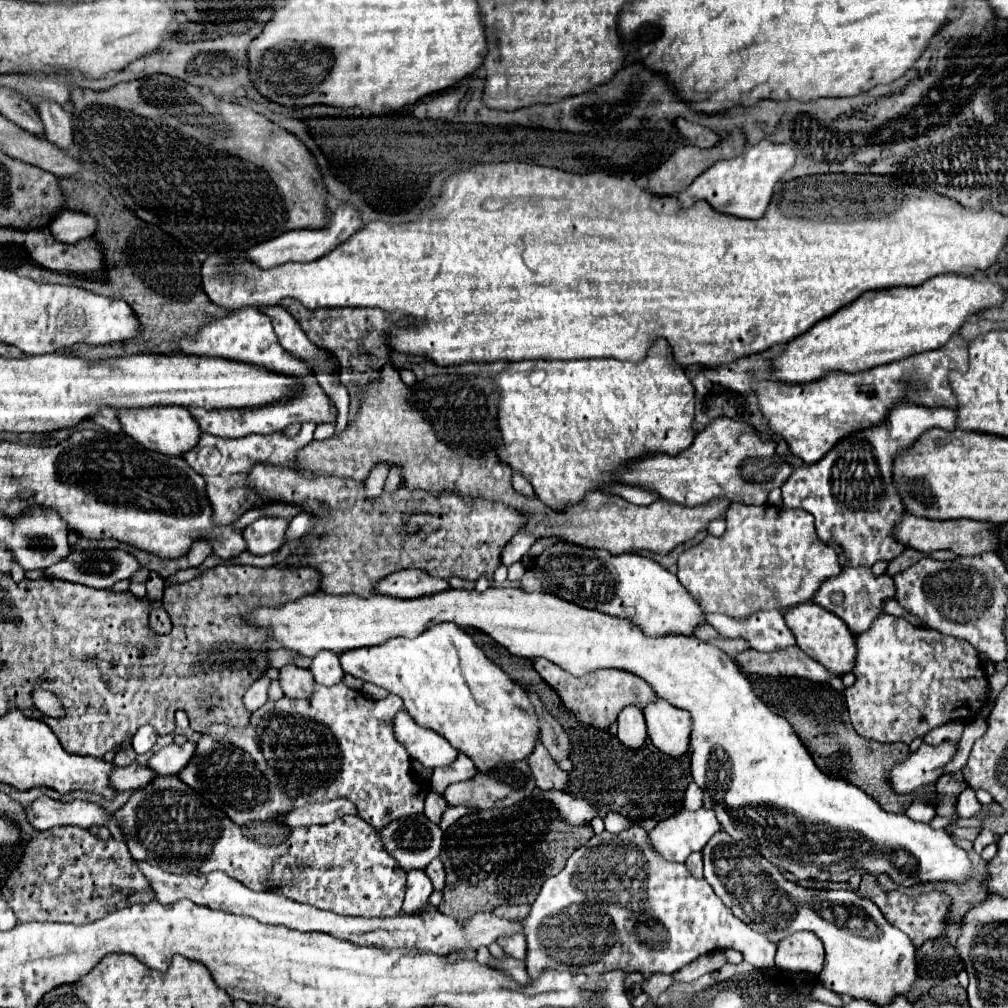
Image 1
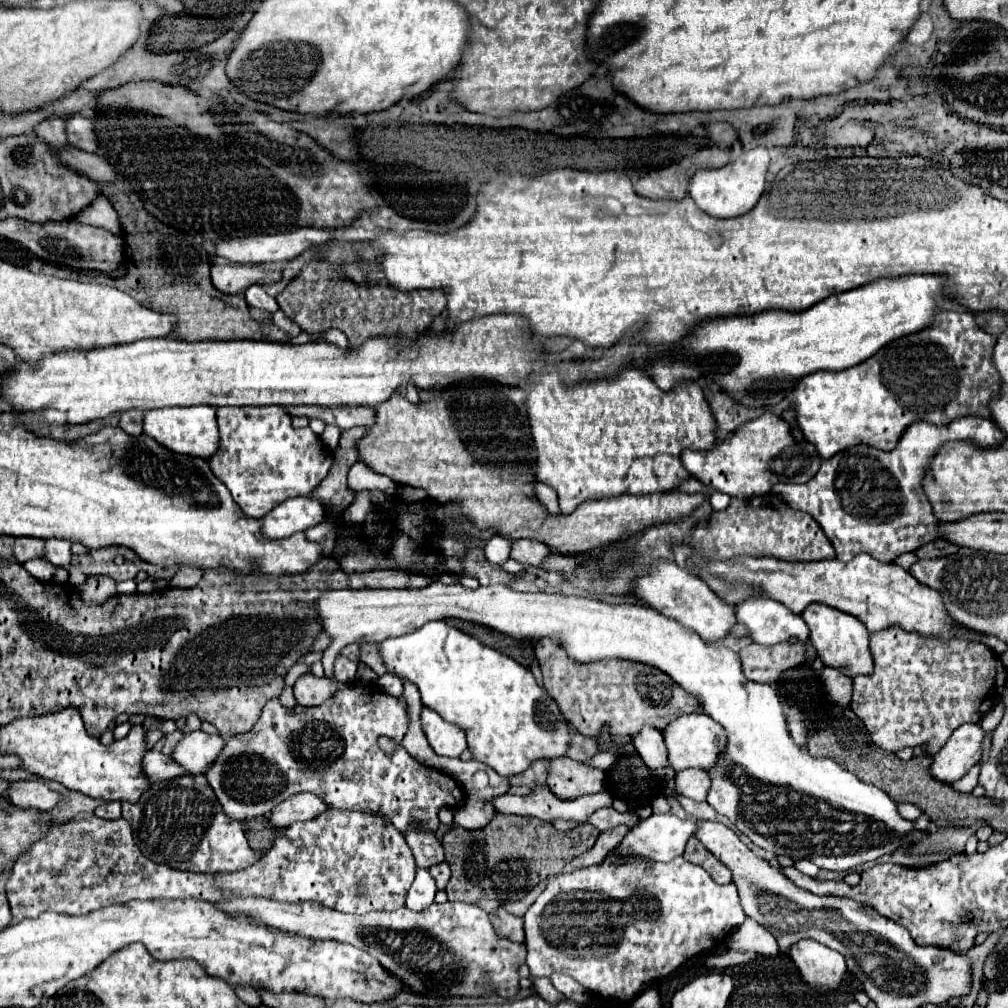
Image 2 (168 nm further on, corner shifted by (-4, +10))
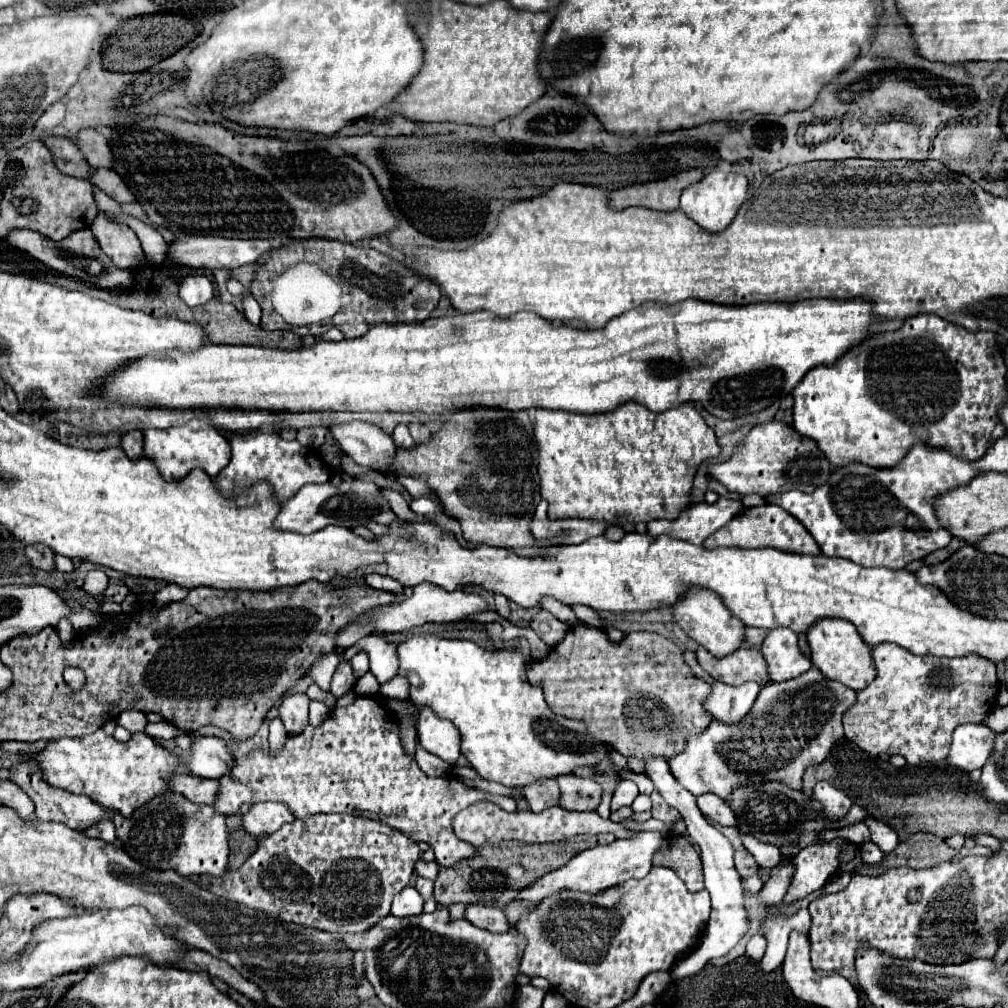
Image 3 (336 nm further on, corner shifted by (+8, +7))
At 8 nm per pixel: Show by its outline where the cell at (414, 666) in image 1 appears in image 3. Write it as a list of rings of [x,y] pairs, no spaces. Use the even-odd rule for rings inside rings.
[[[414,635],[408,641],[398,645],[398,657],[400,657],[400,675],[408,675],[410,679],[410,701],[416,707],[432,707],[436,711],[438,717],[442,719],[450,719],[462,733],[462,753],[466,755],[466,759],[472,763],[472,767],[478,771],[480,777],[484,777],[486,781],[496,781],[502,785],[510,785],[510,787],[524,787],[530,785],[538,779],[546,779],[546,777],[560,777],[560,775],[570,775],[574,773],[574,769],[578,767],[594,767],[598,765],[602,759],[606,759],[610,755],[606,743],[602,741],[594,741],[588,735],[588,729],[582,721],[574,721],[574,719],[564,719],[556,713],[550,711],[550,707],[544,701],[544,691],[540,687],[532,687],[526,679],[526,663],[520,651],[514,649],[498,649],[498,651],[484,651],[482,647],[478,647],[472,641],[462,641],[462,639],[442,639],[442,637],[434,637],[434,635]]]

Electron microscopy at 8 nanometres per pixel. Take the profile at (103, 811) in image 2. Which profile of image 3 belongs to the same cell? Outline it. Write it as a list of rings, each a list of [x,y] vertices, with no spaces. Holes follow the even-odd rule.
[[[104,819],[96,825],[92,825],[88,831],[86,831],[88,837],[94,837],[94,839],[102,839],[102,841],[114,841],[116,835],[114,835],[114,823],[112,819]]]

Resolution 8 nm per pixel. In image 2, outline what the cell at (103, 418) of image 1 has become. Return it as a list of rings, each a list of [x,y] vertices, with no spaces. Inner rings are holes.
[[[138,408],[124,410],[124,412],[120,414],[118,426],[120,426],[124,432],[128,432],[128,434],[138,436],[138,434],[142,434],[142,414],[144,414],[144,412],[138,410]]]

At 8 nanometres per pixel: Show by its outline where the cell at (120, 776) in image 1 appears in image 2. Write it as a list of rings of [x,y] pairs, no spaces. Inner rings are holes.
[[[148,750],[144,754],[142,772],[150,782],[170,780],[170,778],[176,778],[180,774],[186,774],[182,770],[182,766],[178,766],[170,756],[164,756],[162,752],[156,752],[156,750]]]

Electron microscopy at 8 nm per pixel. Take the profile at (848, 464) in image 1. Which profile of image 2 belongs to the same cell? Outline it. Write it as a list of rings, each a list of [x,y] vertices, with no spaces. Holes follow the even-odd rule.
[[[972,414],[954,418],[944,426],[916,420],[904,430],[894,450],[886,452],[866,444],[846,448],[824,460],[816,476],[806,484],[776,484],[772,492],[790,508],[816,518],[836,548],[838,560],[848,562],[866,552],[880,562],[892,562],[896,556],[940,538],[930,502],[920,486],[920,478],[938,446],[946,440],[974,440],[978,446],[998,446],[1004,438],[992,420]]]

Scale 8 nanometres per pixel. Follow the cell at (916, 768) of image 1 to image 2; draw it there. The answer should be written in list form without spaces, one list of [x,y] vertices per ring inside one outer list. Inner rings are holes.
[[[980,724],[958,726],[948,742],[932,756],[930,774],[940,782],[954,782],[962,778],[974,764],[980,762],[980,742],[984,730]]]

